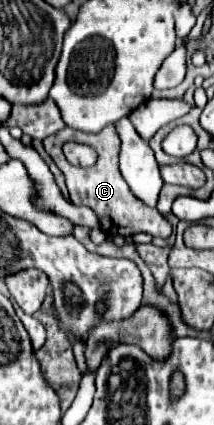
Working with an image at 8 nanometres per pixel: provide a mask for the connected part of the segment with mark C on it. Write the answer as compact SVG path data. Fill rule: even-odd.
M107 126L97 134L85 134L85 132L75 132L73 128L63 128L63 132L57 132L53 136L47 136L43 140L45 152L55 160L57 168L65 174L65 182L69 188L69 198L75 206L89 206L99 222L101 228L105 230L105 234L109 236L133 236L137 232L147 232L151 236L159 236L159 238L169 238L172 234L172 225L163 218L163 216L155 216L155 208L147 208L147 205L139 200L136 196L131 196L131 190L127 188L127 182L123 180L121 172L119 172L119 136L115 136L115 126ZM67 142L81 142L91 146L97 152L97 164L93 168L75 168L71 166L63 152L61 146Z

